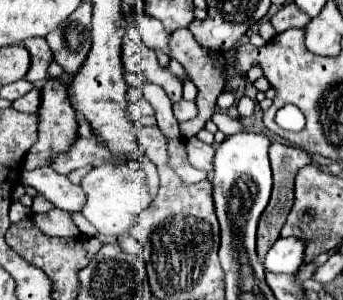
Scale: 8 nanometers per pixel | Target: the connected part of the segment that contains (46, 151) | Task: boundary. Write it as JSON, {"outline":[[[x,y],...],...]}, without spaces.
{"outline":[[[48,78],[46,84],[42,86],[42,102],[40,102],[40,110],[38,110],[38,142],[30,148],[30,152],[24,158],[22,168],[24,170],[34,170],[38,166],[46,166],[48,160],[58,154],[58,152],[66,152],[72,142],[76,140],[76,112],[72,110],[70,102],[68,102],[68,92],[66,86],[62,84],[62,80],[58,78]]]}

